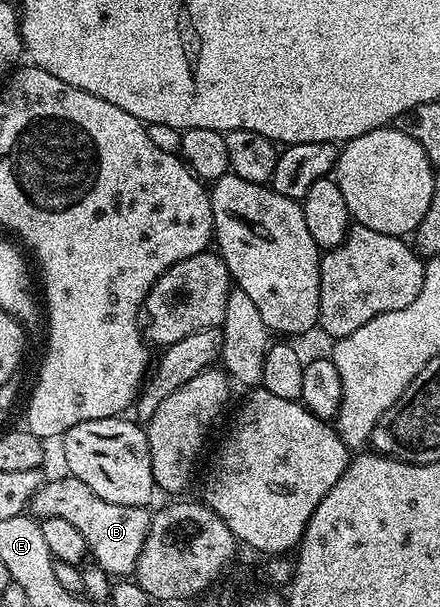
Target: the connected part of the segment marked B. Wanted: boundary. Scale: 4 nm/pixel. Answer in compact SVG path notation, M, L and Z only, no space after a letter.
M63 475L55 481L43 480L28 509L38 519L55 517L72 523L72 527L84 535L89 556L105 573L118 579L133 574L150 526L151 514L143 506L124 507L120 503L108 503L108 499L100 499L88 483L80 483L80 479Z

